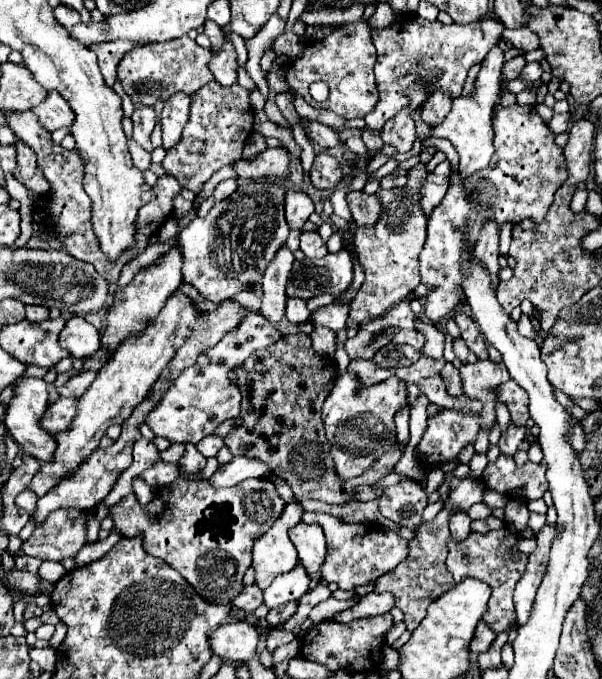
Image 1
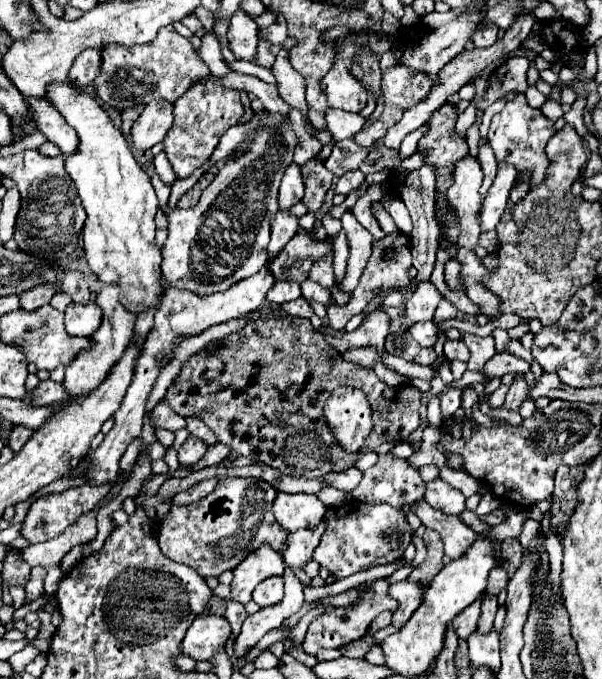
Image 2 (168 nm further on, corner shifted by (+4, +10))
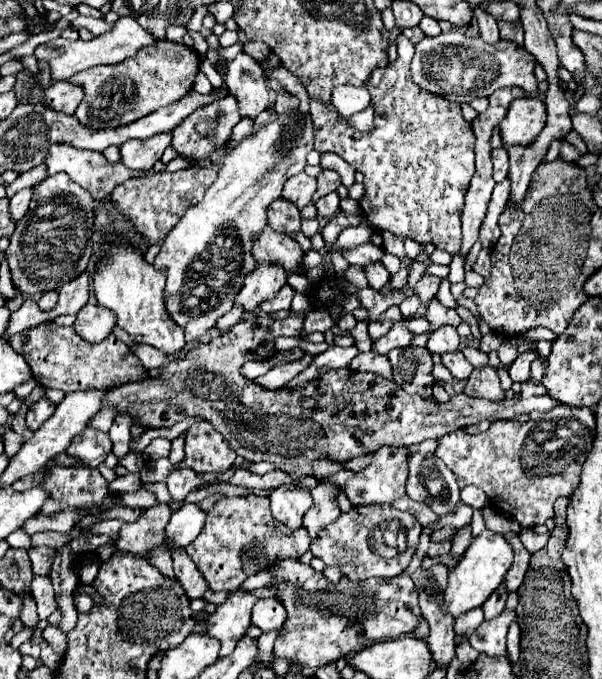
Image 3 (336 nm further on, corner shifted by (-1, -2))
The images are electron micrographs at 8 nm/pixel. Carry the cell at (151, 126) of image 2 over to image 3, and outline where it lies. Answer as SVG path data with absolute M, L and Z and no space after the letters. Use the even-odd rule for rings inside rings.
M171 134L151 136L145 140L127 140L121 144L121 162L131 170L149 170L161 160L163 150L171 144Z

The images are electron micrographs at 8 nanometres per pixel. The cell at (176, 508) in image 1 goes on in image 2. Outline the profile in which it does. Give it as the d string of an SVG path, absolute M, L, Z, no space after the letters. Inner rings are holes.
M226 478L214 492L198 502L186 506L172 504L156 530L162 554L210 578L220 576L224 570L234 570L236 564L250 554L250 546L256 550L260 544L272 544L272 548L284 552L288 532L284 532L272 516L276 494L276 488L262 478Z

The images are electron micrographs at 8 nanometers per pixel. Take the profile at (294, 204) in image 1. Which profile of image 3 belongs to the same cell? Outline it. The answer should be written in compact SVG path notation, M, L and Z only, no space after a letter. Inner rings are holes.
M299 172L297 176L291 176L285 182L283 196L287 200L291 200L297 208L303 208L311 202L311 196L313 196L315 188L317 188L317 180L313 176L307 176L305 172Z

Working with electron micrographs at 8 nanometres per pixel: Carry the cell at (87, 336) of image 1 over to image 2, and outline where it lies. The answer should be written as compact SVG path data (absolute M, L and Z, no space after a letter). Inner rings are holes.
M90 302L90 304L70 304L66 308L66 332L70 336L90 336L92 332L98 330L102 322L102 312L100 308Z

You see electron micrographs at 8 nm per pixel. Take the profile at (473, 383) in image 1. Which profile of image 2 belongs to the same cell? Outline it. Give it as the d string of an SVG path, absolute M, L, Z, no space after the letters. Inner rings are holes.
M504 352L504 354L494 354L484 364L484 368L480 372L488 378L488 382L492 382L494 378L502 378L504 374L510 374L510 372L524 372L526 374L526 372L530 372L530 364L514 354Z

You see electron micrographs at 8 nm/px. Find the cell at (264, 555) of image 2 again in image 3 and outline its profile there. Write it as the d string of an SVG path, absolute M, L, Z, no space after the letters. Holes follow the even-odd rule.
M235 592L221 606L217 606L215 614L207 618L207 634L221 642L219 656L229 656L235 650L239 638L246 635L251 624L251 608L255 602L257 598L253 594Z

